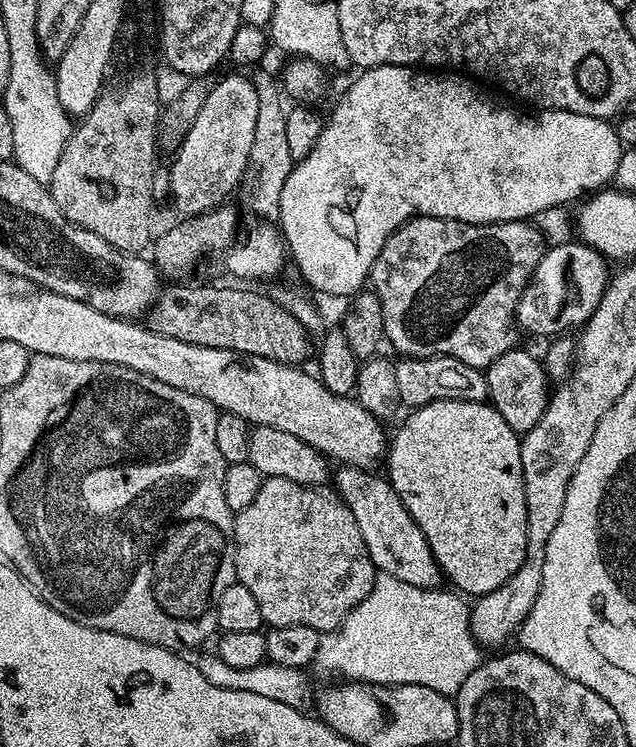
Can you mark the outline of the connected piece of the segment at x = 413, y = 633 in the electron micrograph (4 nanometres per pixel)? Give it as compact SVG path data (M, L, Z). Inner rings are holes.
M380 572L376 577L374 586L370 590L370 594L366 594L366 598L358 605L354 606L352 612L348 612L344 616L339 628L335 632L326 632L320 638L320 655L318 664L321 664L328 672L337 672L337 677L343 678L348 682L357 684L417 684L418 686L430 686L430 690L438 690L444 696L455 697L459 692L462 682L466 682L466 678L470 678L470 674L474 674L474 670L482 663L482 645L476 641L472 629L470 627L470 608L455 591L437 590L435 588L419 588L418 586L410 586L410 582L398 582L398 578L394 578L390 574Z

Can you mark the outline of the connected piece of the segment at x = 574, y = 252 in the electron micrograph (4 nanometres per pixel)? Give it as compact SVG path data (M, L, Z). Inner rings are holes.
M571 242L549 247L520 296L516 307L517 325L523 331L525 328L526 331L533 332L536 336L548 336L547 338L555 337L557 334L568 334L571 328L579 329L592 317L598 302L602 302L602 294L608 289L610 279L608 267L610 267L609 261L594 251L589 244Z

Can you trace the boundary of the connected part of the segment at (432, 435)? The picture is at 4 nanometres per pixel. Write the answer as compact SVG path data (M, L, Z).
M439 400L430 402L426 406L409 411L404 425L396 432L396 437L391 437L386 448L386 461L388 469L386 475L392 483L392 489L402 498L410 518L418 522L430 550L440 566L441 573L446 577L453 589L465 597L479 598L490 594L490 590L498 590L502 582L506 582L522 566L522 558L526 558L526 494L524 493L524 479L522 478L522 454L520 453L521 437L510 426L506 426L506 418L498 414L498 410L491 403L462 402L461 400Z

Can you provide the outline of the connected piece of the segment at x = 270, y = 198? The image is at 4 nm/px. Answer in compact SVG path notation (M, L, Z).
M257 67L250 76L258 94L258 115L254 128L254 146L251 147L249 168L242 182L242 193L245 194L244 200L249 210L258 215L255 217L274 222L280 217L282 188L295 168L295 160L287 145L287 109L281 87L277 79L275 82L273 76L262 67Z

